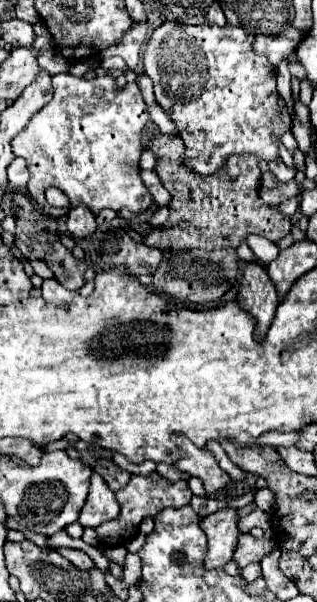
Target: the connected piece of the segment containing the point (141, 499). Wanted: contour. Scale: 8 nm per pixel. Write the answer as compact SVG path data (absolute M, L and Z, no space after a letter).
M152 472L150 476L134 474L132 480L128 482L128 486L124 486L122 490L116 492L116 500L120 504L118 518L104 522L96 528L98 540L100 540L102 546L124 546L126 542L130 542L136 536L138 524L142 522L144 516L156 516L164 508L178 508L178 506L190 504L190 498L192 498L192 492L190 492L186 480L170 482L164 476L160 476L158 472Z

